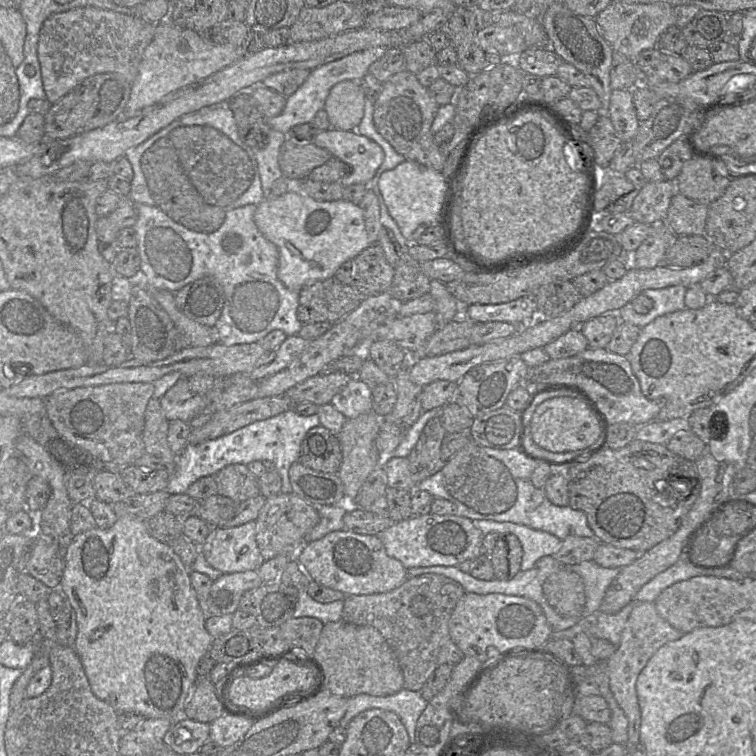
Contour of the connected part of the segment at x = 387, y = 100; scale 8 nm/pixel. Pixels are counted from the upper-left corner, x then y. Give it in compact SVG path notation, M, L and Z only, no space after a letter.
M404 70L383 83L382 91L374 103L373 121L379 134L406 161L413 161L441 172L447 156L435 144L431 132L431 125L439 107L430 96L428 89L420 84L416 75Z

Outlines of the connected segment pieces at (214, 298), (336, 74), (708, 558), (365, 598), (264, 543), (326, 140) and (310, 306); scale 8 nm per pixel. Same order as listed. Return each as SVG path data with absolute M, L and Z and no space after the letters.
M204 277L187 284L174 293L176 307L188 318L214 327L221 316L224 292L213 277Z
M374 47L349 54L343 58L329 62L310 71L305 82L286 99L282 113L268 120L271 129L289 134L291 129L299 124L311 123L316 113L324 109L330 90L343 81L360 82L368 74L369 67L380 59L388 48Z
M711 525L697 530L690 541L688 559L702 566L726 565L734 557L739 536L721 536Z
M423 574L408 578L400 587L389 592L346 595L341 620L377 629L397 658L403 673L404 689L419 692L440 665L456 665L466 657L449 633L449 619L465 593L455 580L438 574Z
M280 493L266 498L256 522L256 542L263 561L279 554L294 556L305 543L305 536L319 523L316 508L306 503L294 493Z
M330 127L318 131L313 144L329 151L333 158L350 167L348 175L340 180L343 187L369 183L384 161L383 149L356 130L345 131Z
M336 277L308 283L299 292L297 317L302 324L329 322L334 324L352 312L363 298L350 284L343 284Z

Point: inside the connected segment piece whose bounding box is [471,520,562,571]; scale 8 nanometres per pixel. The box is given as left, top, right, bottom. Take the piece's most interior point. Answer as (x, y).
(536, 544)

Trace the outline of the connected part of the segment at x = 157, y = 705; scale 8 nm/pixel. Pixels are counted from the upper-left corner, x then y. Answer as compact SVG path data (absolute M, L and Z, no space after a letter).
M125 515L118 517L115 524L108 529L96 527L69 537L69 545L66 548L65 555L65 568L58 590L61 591L66 601L75 611L78 632L73 648L81 660L93 694L98 699L108 703L118 714L133 713L141 715L145 719L168 718L179 720L184 717L188 699L198 680L198 662L209 651L214 638L206 630L206 616L191 584L191 570L183 564L171 546L150 535L146 521L133 515Z

